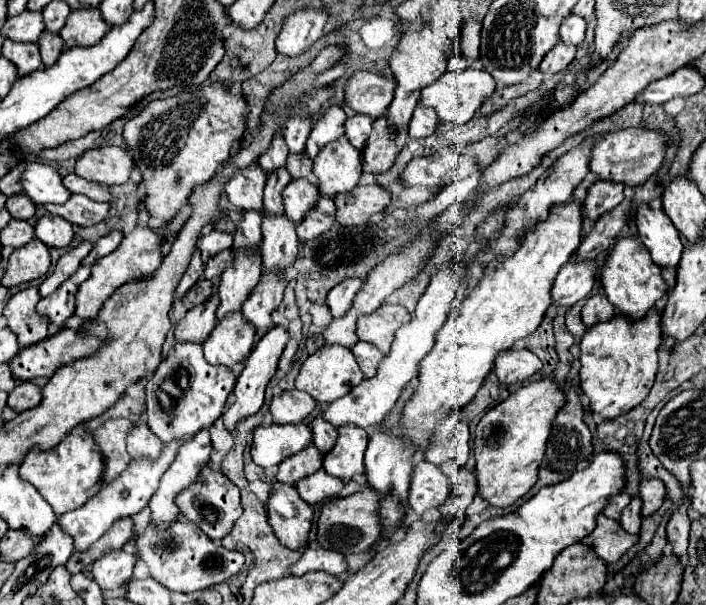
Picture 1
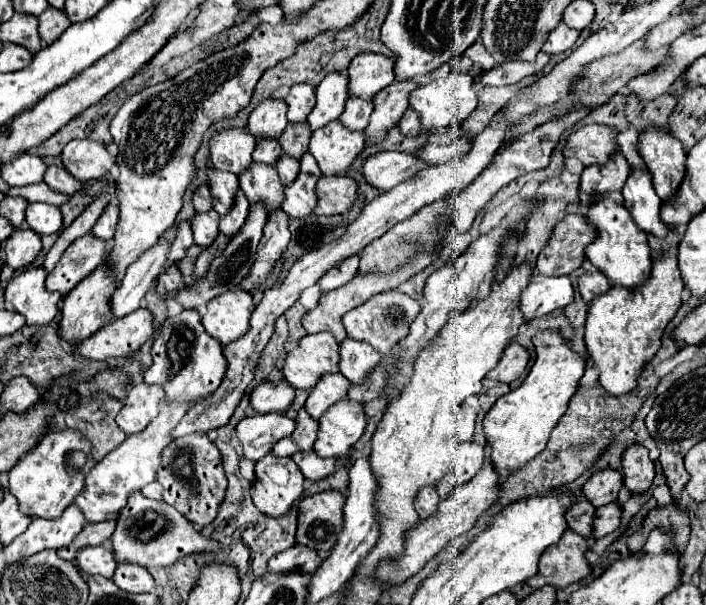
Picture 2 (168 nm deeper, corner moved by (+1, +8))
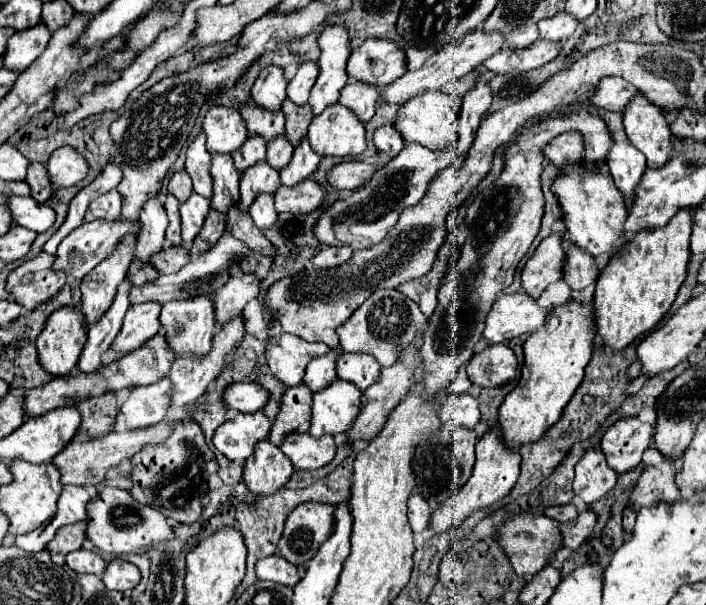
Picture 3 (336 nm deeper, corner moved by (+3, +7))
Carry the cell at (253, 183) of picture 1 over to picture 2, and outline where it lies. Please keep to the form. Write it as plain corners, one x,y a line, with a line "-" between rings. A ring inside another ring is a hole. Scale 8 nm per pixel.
245,128
221,130
209,140
211,162
219,170
241,174
243,168
251,166
251,154
255,150
255,136

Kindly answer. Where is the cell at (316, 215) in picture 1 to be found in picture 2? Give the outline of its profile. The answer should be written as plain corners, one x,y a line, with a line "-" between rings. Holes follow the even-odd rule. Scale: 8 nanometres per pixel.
305,152
301,158
301,168
299,168
299,178
291,182
285,188
285,198
283,198
283,210
293,216
309,216
311,210
317,204
317,194
315,194
315,184
321,178
319,166
315,164
315,158

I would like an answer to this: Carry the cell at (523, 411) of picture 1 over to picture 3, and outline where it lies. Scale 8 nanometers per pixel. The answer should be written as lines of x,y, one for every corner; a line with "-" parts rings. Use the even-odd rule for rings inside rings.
567,301
549,311
545,325
531,333
523,345
525,363
519,385
503,399
499,407
497,425
509,449
519,449
539,441
563,415
567,403
583,381
585,367
593,353
595,323
591,309
577,301

